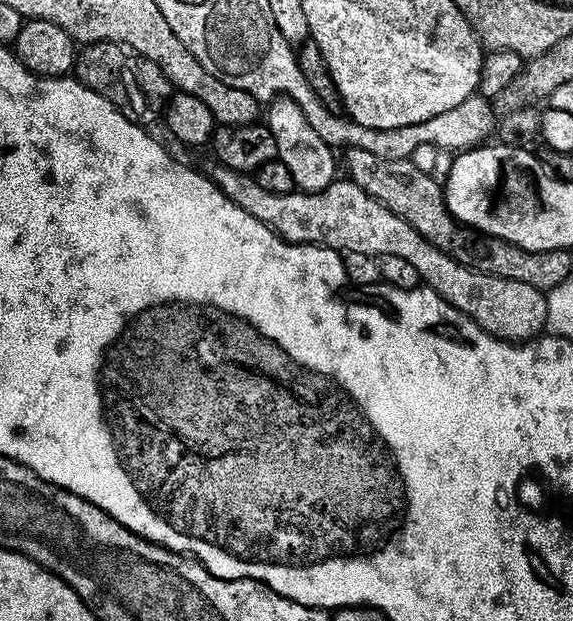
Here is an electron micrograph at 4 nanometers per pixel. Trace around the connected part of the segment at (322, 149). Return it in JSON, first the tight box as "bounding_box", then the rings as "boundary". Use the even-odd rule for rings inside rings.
{"bounding_box":[267,99,339,193],"boundary":[[[278,99],[270,104],[267,111],[267,124],[275,136],[278,160],[287,167],[294,186],[303,193],[321,193],[334,184],[339,177],[339,161],[336,152],[306,122],[303,111],[295,102]]]}

